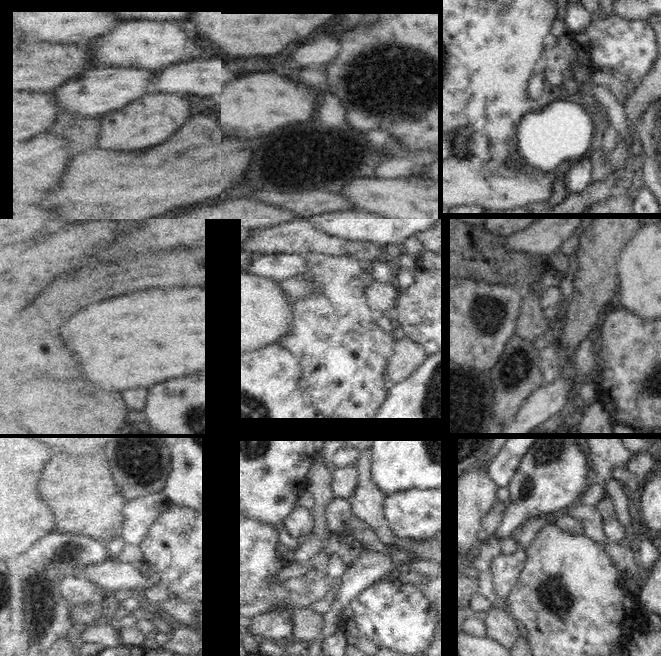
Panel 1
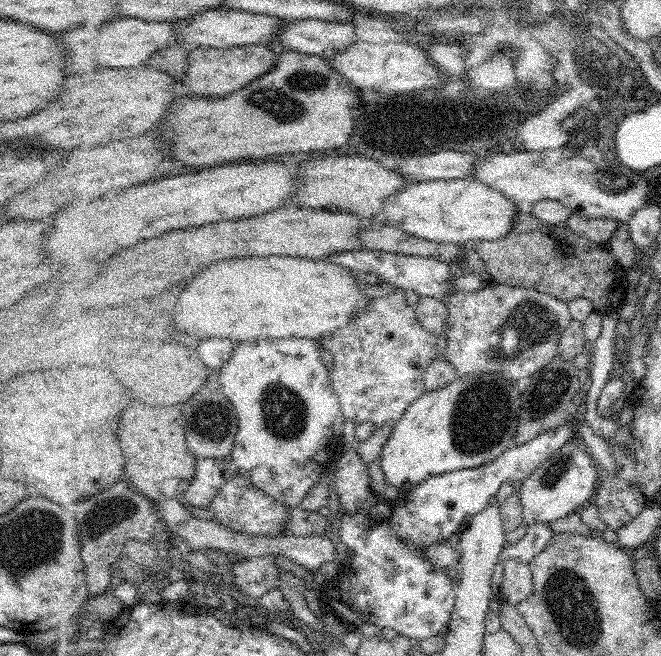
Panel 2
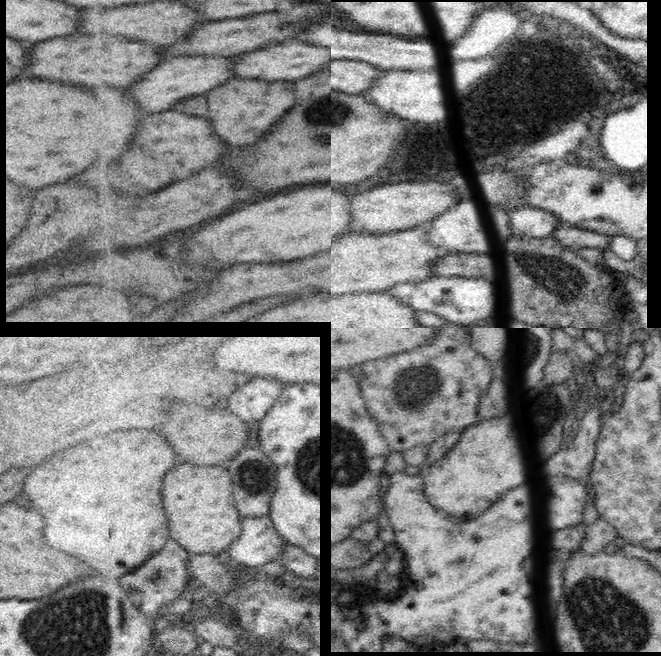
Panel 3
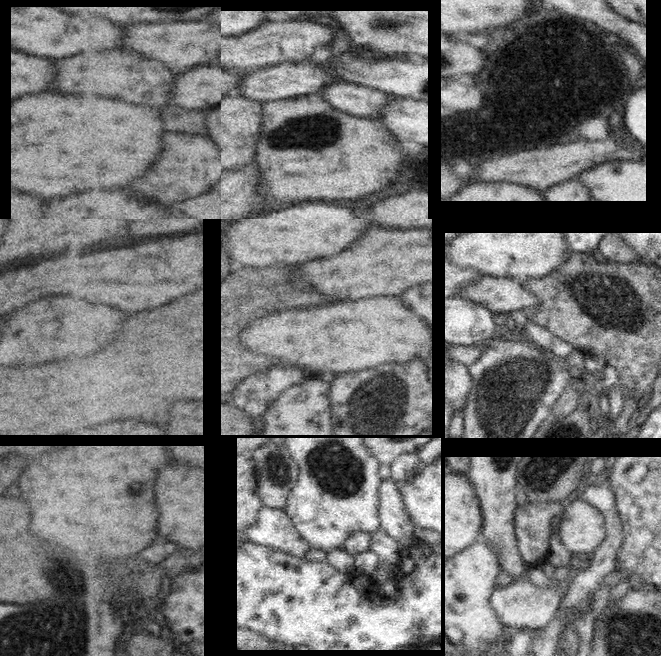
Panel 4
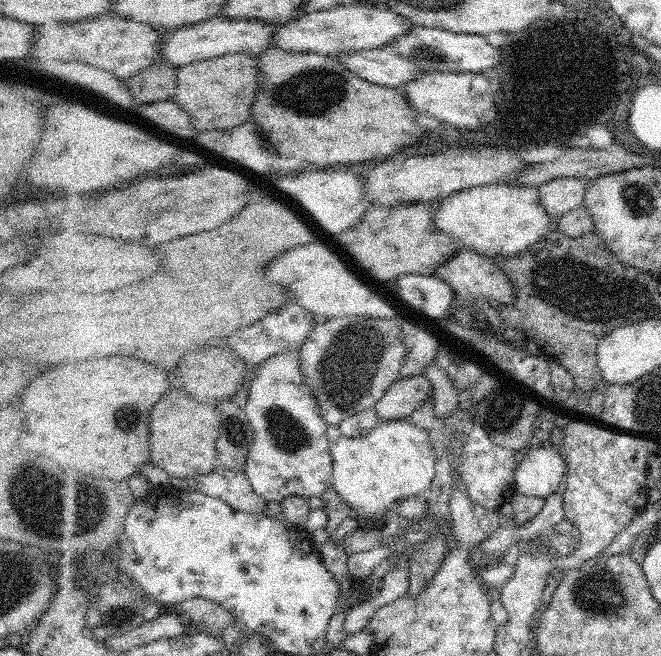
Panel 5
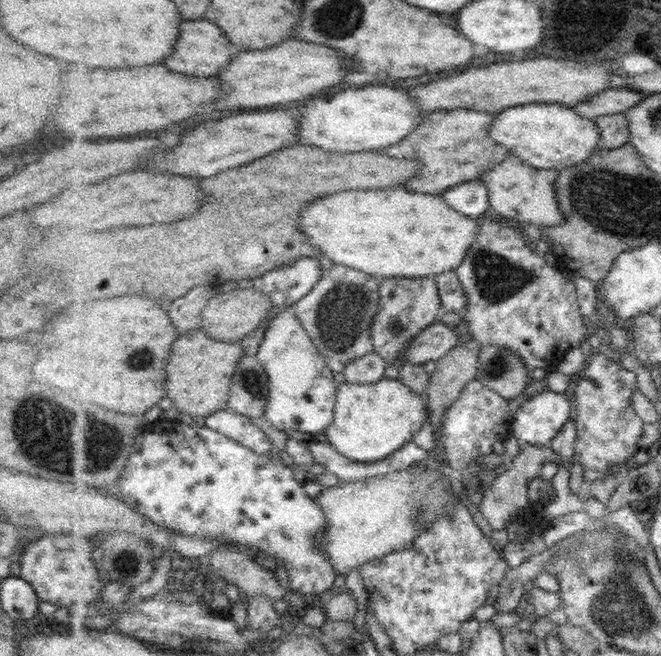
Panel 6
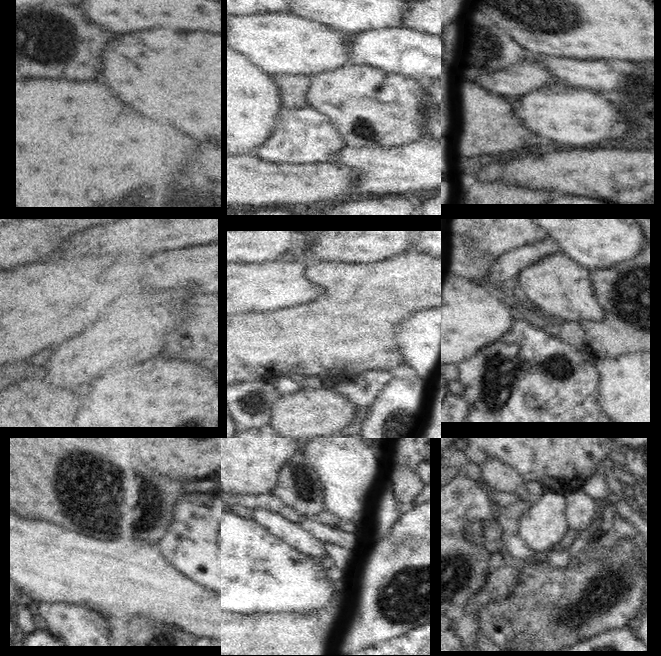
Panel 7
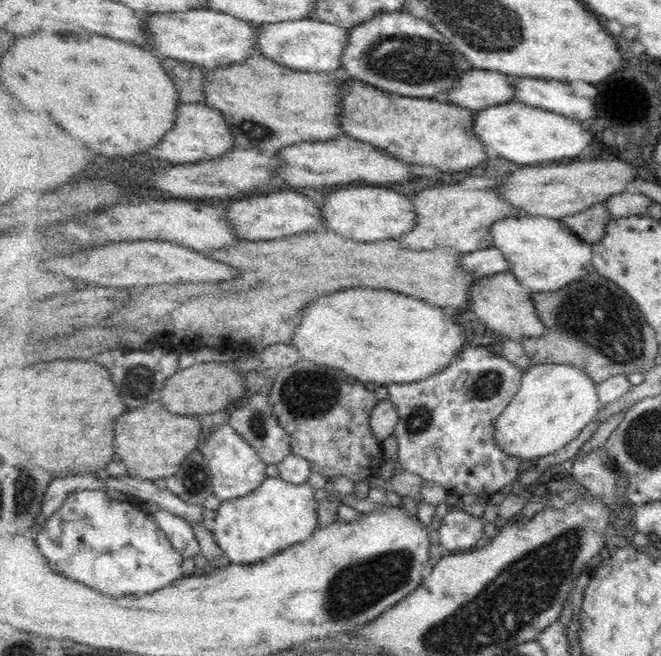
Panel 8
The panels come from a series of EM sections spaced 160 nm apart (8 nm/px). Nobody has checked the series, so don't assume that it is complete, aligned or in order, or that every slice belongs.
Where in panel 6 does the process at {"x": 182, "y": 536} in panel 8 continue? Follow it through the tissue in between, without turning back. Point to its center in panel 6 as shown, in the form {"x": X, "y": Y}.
{"x": 239, "y": 426}

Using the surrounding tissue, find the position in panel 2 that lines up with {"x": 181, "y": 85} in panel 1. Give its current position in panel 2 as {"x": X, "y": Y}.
{"x": 260, "y": 35}

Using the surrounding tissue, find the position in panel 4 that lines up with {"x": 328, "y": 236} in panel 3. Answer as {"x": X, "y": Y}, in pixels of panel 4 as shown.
{"x": 298, "y": 247}

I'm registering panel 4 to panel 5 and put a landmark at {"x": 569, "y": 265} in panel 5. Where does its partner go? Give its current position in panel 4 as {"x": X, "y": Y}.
{"x": 613, "y": 281}

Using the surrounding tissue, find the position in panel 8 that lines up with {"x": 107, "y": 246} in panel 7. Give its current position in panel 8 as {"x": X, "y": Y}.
{"x": 2, "y": 245}

